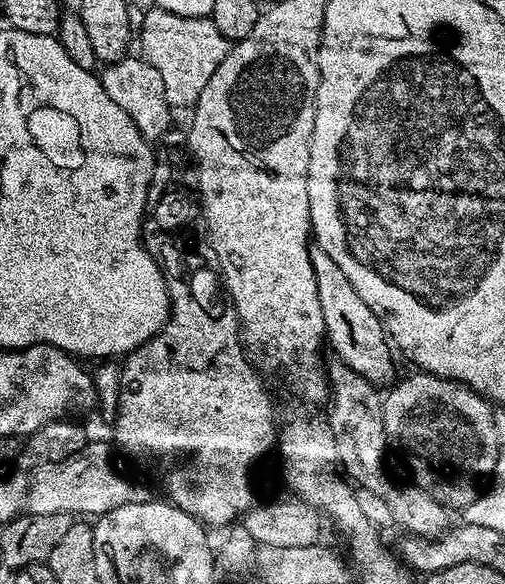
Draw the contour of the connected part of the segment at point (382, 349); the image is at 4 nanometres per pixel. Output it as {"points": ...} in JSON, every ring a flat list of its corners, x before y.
{"points":[[313,244,309,248,308,254,310,255,310,267,314,269,314,283,318,283,318,303,322,307,324,332,330,349,332,345,333,351,336,352,335,356,344,361,346,367,358,371,358,375,362,375,362,379,366,379,371,385,391,386,397,380,398,372,396,373,396,361,392,358,394,349,390,344,388,331,384,328,383,321,378,319,378,315,374,311,370,311,370,307,366,307,366,302,358,296,358,291,354,291,350,279,346,279,342,267,338,267,338,263,334,263,334,259,330,259,330,255,326,255,326,251,322,251,320,245]]}

